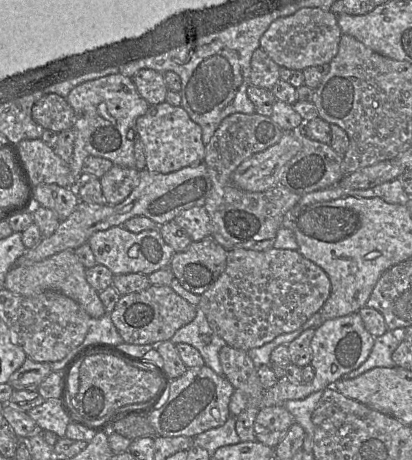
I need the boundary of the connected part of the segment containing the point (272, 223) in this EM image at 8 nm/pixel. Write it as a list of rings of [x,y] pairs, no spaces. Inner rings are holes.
[[[234,113],[220,123],[205,145],[203,163],[207,166],[212,188],[203,207],[211,220],[210,238],[227,250],[271,249],[285,214],[301,199],[300,195],[281,185],[264,192],[247,192],[237,188],[232,182],[233,172],[243,161],[276,144],[283,133],[284,131],[270,117],[257,113]]]

